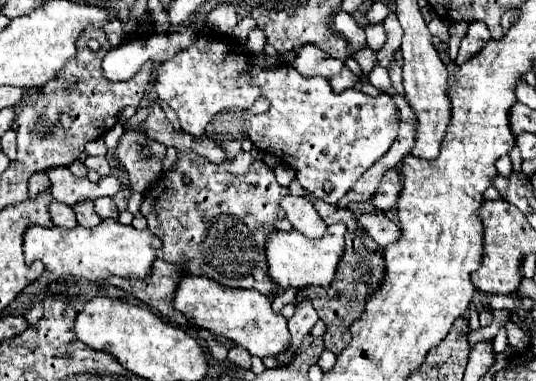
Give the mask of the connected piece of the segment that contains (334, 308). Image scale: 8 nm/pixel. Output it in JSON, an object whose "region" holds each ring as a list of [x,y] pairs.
{"region":[[[362,227],[358,231],[348,231],[344,239],[346,239],[344,255],[342,255],[342,261],[338,263],[332,285],[326,289],[318,287],[318,293],[310,295],[312,305],[318,305],[318,307],[314,307],[318,311],[318,317],[326,323],[324,347],[330,349],[334,355],[340,353],[336,323],[354,323],[364,313],[366,299],[374,293],[374,289],[378,289],[378,285],[382,285],[382,281],[386,277],[386,263],[384,263],[384,247],[382,245],[378,245]]]}

